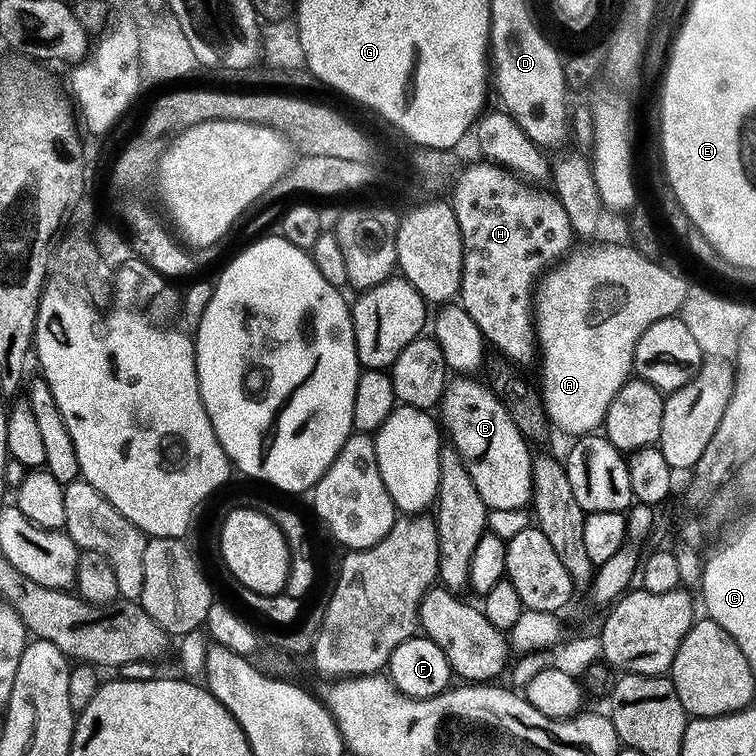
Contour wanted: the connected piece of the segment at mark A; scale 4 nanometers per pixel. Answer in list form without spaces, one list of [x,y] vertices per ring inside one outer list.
[[[588,242],[583,246],[585,248],[573,247],[559,264],[549,268],[539,283],[537,283],[534,293],[534,327],[538,345],[538,365],[540,364],[538,391],[543,397],[543,406],[551,427],[556,430],[561,428],[562,431],[569,432],[572,438],[595,433],[603,425],[606,418],[606,410],[610,410],[610,402],[614,402],[614,394],[618,394],[620,387],[633,375],[638,338],[642,338],[642,334],[654,322],[658,322],[667,316],[677,315],[683,303],[686,302],[690,289],[690,284],[687,284],[678,273],[671,272],[668,268],[663,268],[659,259],[651,260],[648,257],[644,257],[643,254],[628,244],[612,245],[601,242]]]

